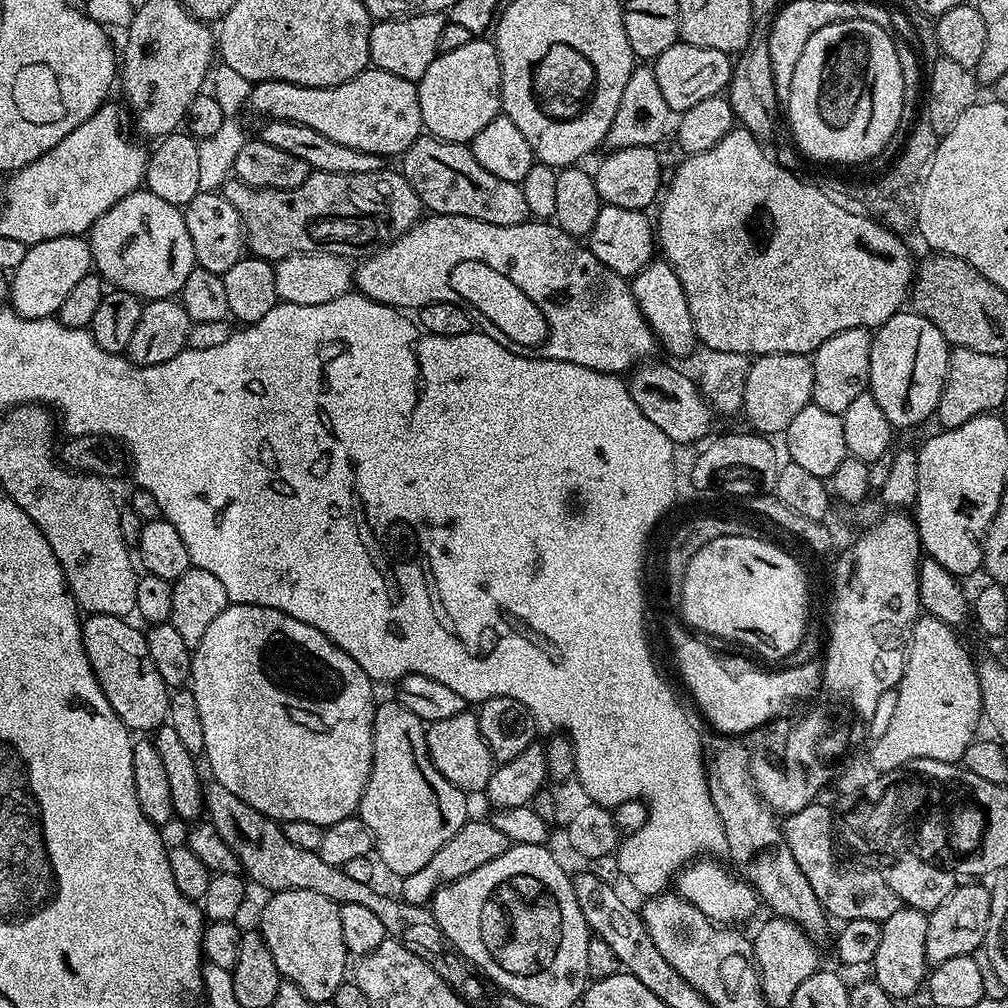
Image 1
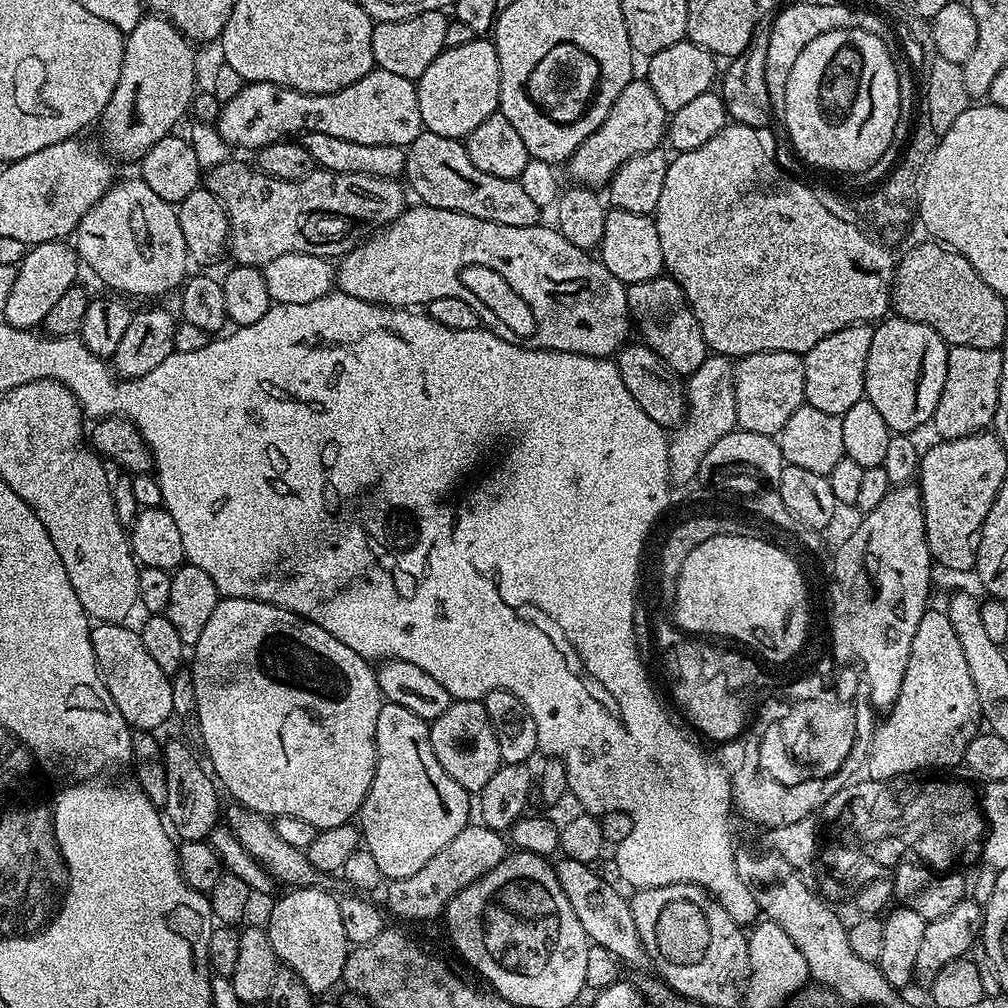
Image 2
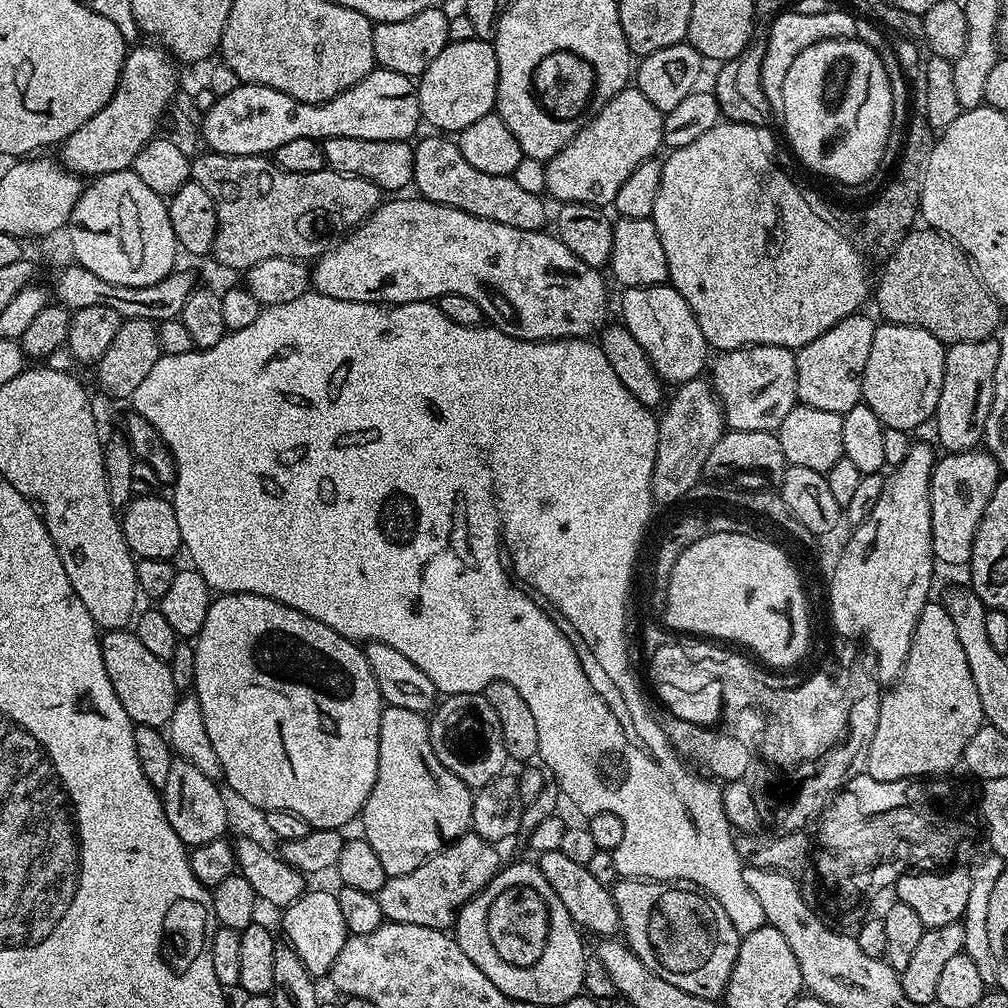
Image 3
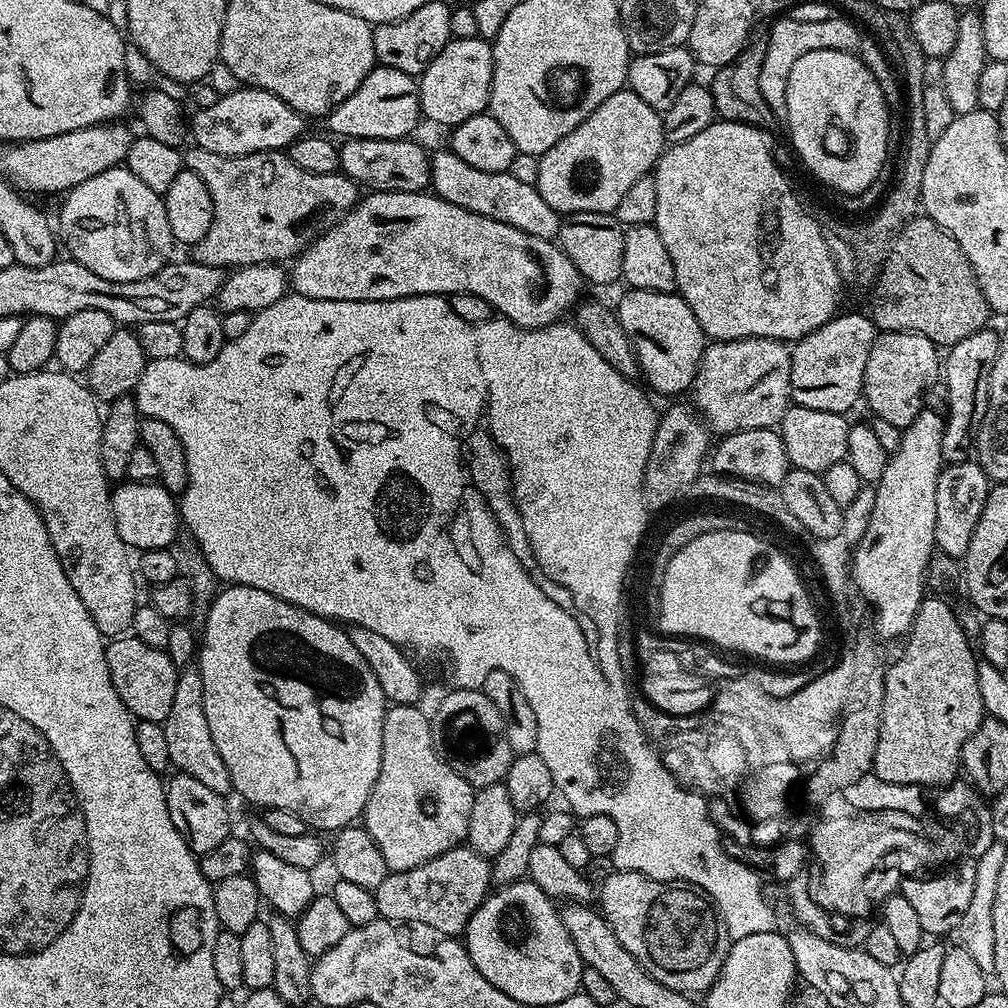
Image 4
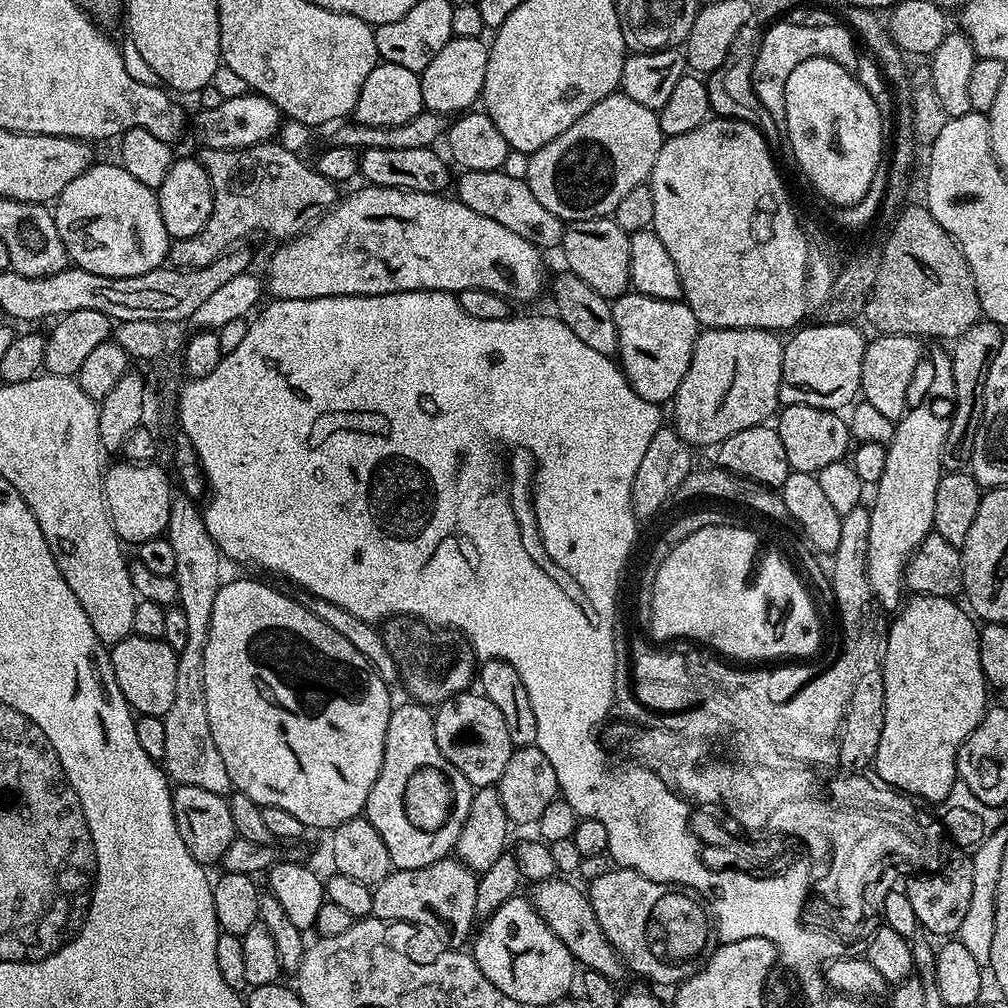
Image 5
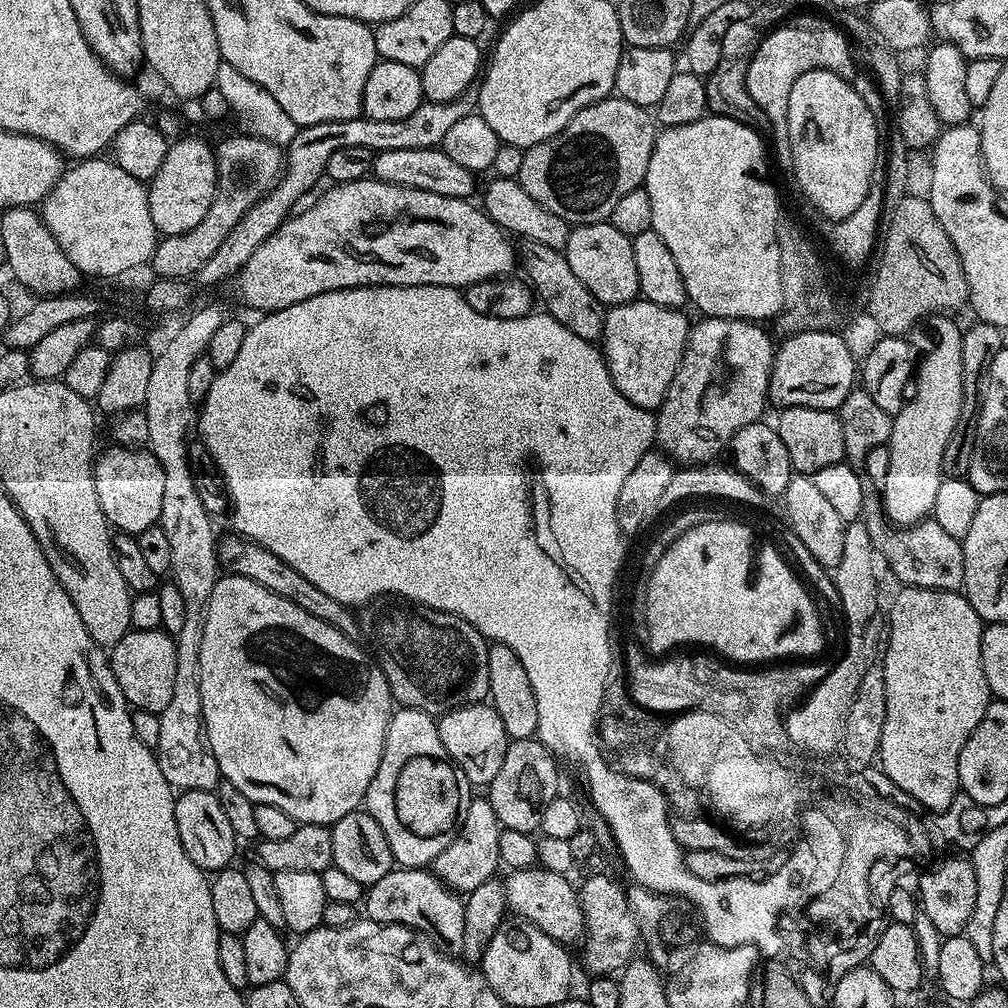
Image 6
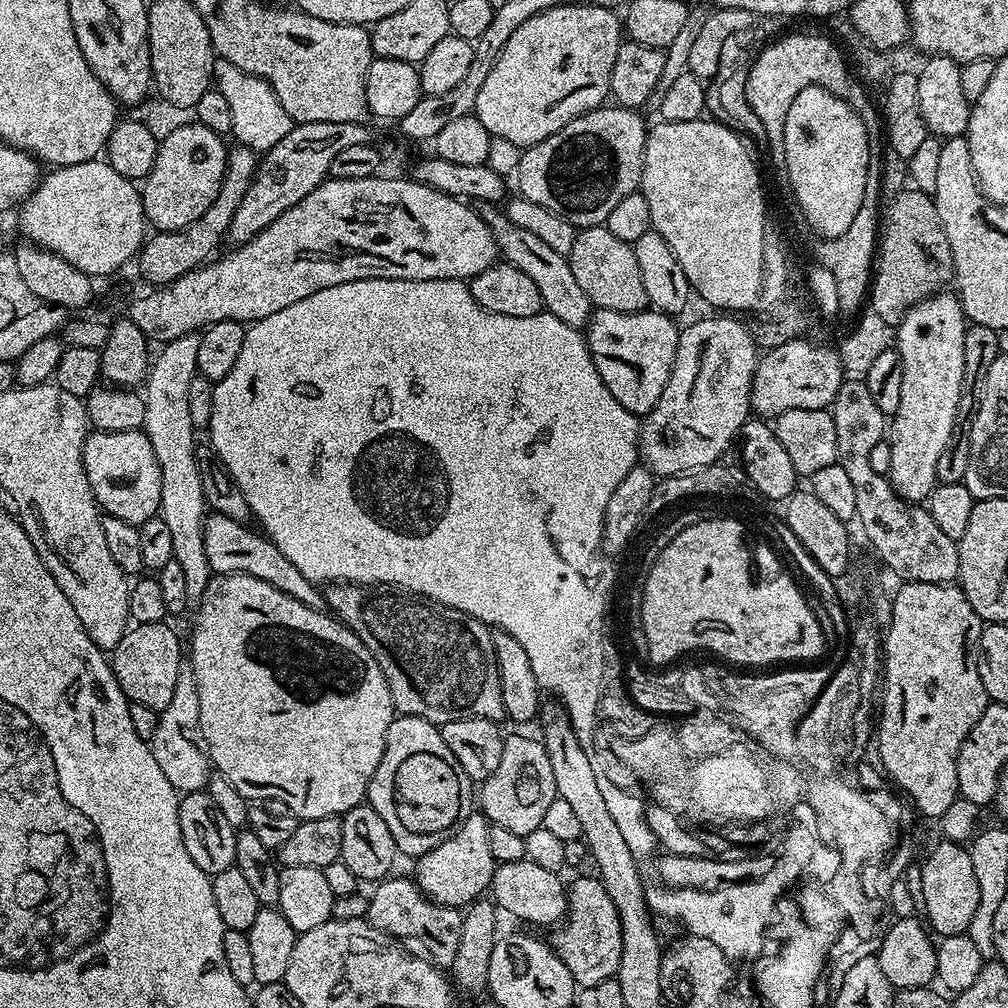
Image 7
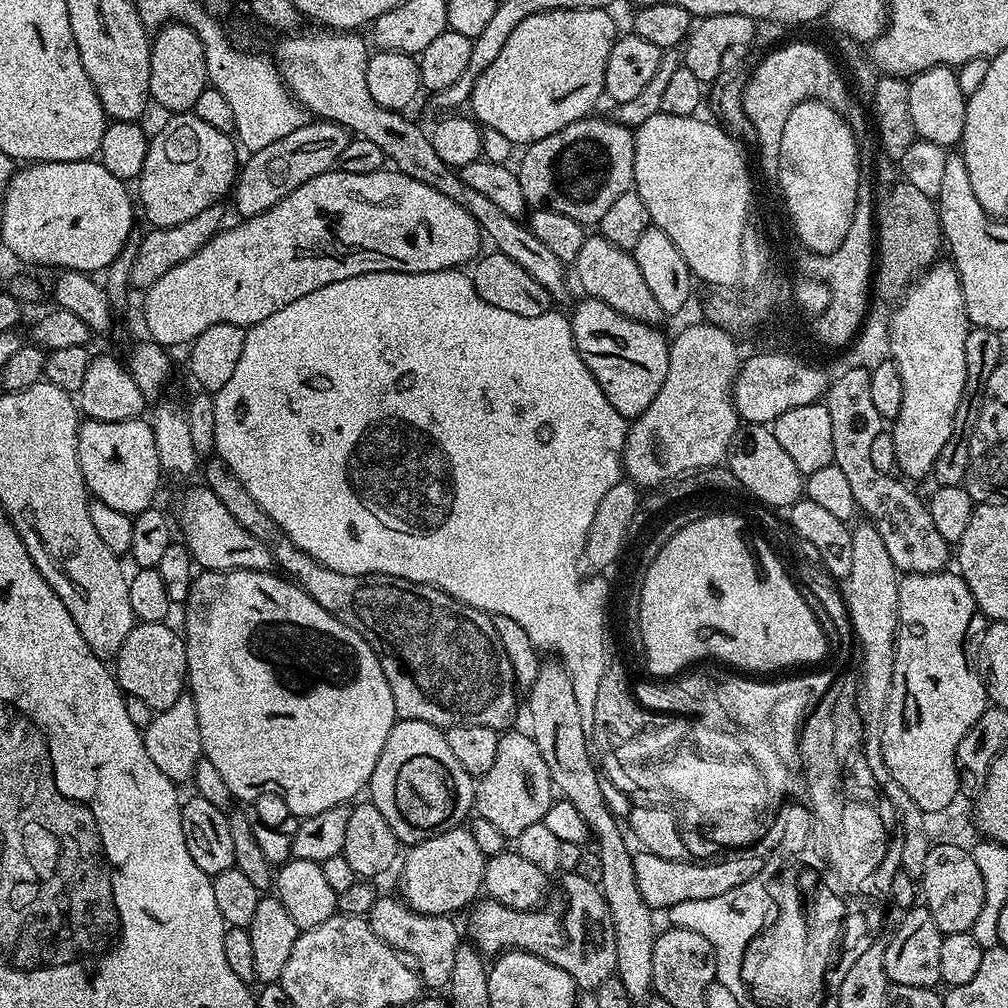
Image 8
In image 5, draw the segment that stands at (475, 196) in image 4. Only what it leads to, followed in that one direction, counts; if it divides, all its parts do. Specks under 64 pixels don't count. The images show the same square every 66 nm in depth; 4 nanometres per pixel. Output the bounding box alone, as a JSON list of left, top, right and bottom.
[455,170,566,248]

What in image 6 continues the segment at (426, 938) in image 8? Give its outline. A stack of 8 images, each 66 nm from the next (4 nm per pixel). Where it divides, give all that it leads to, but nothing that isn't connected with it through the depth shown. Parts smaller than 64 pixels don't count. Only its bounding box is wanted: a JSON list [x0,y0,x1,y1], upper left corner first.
[362,867,466,954]

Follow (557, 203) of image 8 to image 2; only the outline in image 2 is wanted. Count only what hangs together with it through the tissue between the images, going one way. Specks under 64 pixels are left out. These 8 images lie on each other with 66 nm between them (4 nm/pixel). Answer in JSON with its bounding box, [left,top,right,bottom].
[566,78,669,190]

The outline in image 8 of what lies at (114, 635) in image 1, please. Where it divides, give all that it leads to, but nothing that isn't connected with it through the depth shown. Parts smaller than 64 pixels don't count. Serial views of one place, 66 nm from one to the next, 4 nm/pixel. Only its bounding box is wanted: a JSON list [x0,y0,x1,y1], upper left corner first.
[114,622,188,713]

